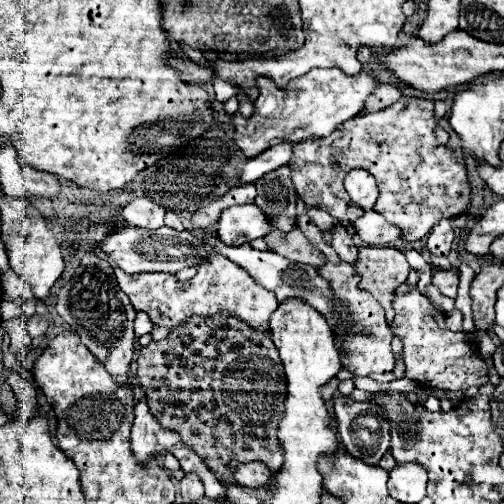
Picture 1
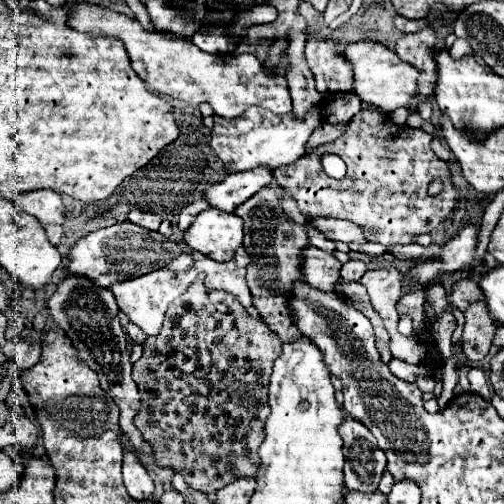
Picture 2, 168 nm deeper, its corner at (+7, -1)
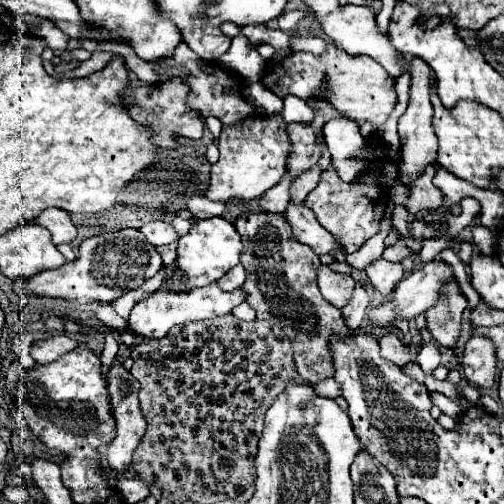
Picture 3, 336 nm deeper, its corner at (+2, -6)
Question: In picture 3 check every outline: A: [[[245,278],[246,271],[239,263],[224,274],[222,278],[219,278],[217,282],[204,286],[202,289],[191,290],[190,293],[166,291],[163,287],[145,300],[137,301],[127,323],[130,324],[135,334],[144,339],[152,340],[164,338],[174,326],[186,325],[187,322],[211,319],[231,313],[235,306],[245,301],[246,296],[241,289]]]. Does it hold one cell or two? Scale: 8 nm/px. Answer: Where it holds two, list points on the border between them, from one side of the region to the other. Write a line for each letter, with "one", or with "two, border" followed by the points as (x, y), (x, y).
A: two, border (217, 282), (217, 285), (225, 292), (229, 292), (237, 287), (240, 288)

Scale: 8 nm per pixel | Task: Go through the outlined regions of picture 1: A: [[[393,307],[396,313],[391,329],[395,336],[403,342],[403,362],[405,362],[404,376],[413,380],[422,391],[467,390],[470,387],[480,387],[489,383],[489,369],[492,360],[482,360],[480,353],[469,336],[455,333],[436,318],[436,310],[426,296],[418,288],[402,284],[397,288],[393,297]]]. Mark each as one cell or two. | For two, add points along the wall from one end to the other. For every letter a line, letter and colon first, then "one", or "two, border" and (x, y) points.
A: one

